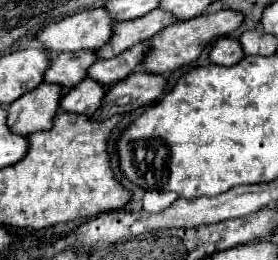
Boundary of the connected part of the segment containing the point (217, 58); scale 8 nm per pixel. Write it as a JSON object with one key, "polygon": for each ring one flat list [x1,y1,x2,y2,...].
{"polygon":[[219,37,211,51,209,51,209,61,215,65,235,65,243,59,243,49,237,39,231,37]]}

